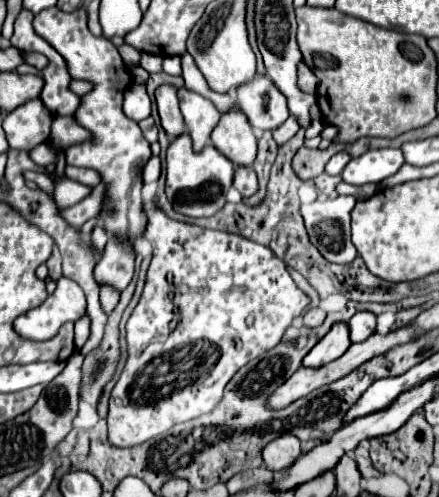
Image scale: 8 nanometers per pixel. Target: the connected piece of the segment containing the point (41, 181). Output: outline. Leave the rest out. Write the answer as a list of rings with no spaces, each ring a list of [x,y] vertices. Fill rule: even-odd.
[[[25,171],[23,176],[26,181],[34,182],[40,189],[50,195],[52,199],[54,198],[54,183],[47,175],[34,171]]]

